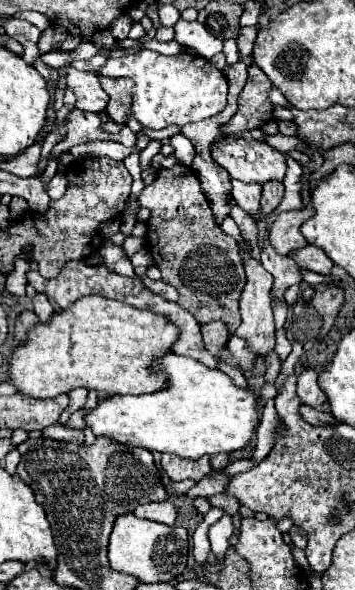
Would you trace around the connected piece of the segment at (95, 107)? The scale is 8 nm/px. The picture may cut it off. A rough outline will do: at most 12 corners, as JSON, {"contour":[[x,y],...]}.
{"contour":[[65,67],[67,87],[83,111],[103,111],[107,93],[95,73]]}

